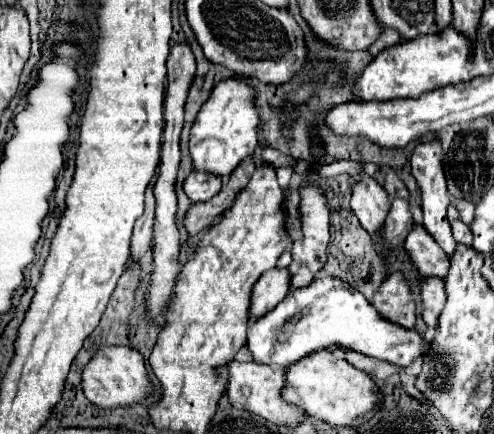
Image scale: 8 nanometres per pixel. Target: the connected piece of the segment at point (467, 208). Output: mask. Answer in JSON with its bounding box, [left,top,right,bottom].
[454,200,476,224]

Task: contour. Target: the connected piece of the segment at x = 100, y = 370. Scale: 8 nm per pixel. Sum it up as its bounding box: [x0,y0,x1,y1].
[82,346,154,408]

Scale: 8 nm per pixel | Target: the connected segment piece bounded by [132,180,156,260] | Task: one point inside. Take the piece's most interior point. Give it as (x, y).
(143, 230)

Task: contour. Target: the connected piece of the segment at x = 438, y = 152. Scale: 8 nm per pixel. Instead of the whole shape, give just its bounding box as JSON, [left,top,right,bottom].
[410,138,456,256]

